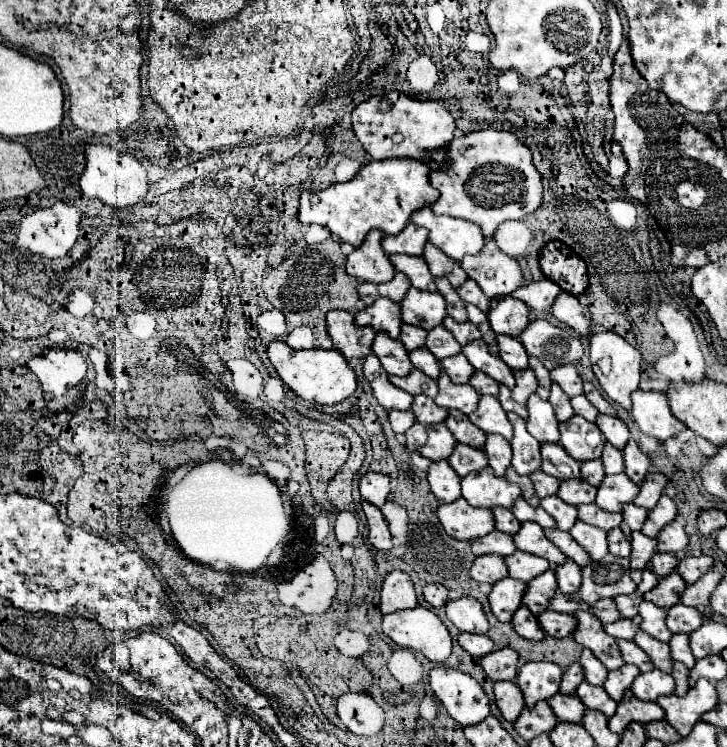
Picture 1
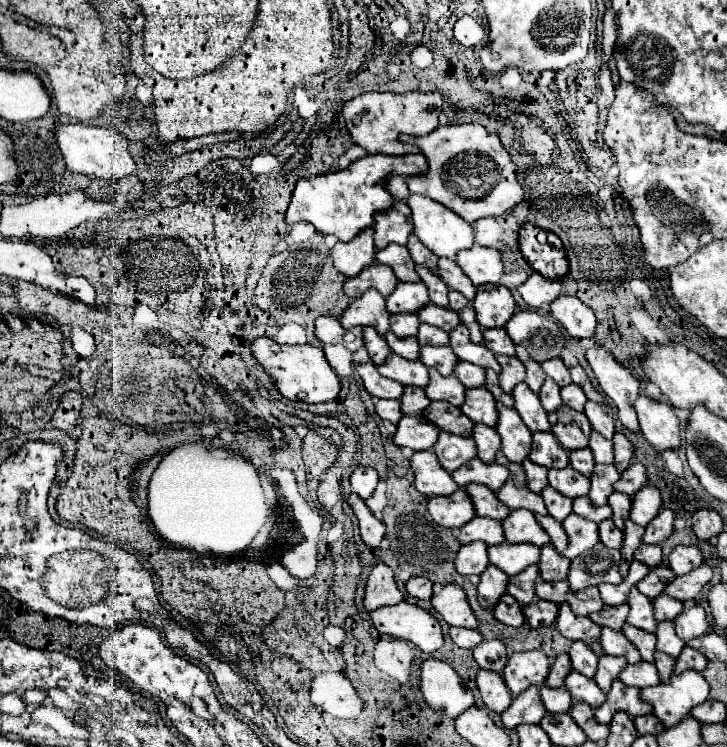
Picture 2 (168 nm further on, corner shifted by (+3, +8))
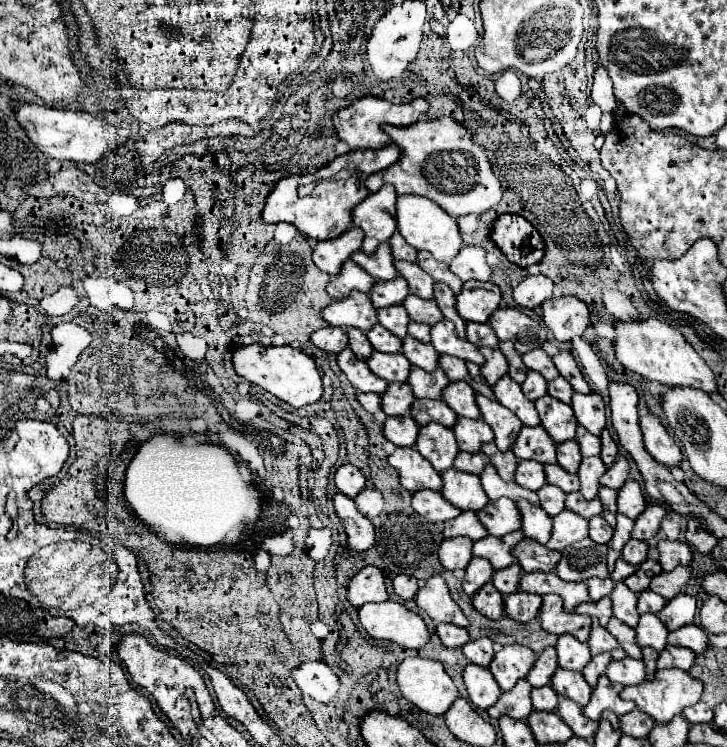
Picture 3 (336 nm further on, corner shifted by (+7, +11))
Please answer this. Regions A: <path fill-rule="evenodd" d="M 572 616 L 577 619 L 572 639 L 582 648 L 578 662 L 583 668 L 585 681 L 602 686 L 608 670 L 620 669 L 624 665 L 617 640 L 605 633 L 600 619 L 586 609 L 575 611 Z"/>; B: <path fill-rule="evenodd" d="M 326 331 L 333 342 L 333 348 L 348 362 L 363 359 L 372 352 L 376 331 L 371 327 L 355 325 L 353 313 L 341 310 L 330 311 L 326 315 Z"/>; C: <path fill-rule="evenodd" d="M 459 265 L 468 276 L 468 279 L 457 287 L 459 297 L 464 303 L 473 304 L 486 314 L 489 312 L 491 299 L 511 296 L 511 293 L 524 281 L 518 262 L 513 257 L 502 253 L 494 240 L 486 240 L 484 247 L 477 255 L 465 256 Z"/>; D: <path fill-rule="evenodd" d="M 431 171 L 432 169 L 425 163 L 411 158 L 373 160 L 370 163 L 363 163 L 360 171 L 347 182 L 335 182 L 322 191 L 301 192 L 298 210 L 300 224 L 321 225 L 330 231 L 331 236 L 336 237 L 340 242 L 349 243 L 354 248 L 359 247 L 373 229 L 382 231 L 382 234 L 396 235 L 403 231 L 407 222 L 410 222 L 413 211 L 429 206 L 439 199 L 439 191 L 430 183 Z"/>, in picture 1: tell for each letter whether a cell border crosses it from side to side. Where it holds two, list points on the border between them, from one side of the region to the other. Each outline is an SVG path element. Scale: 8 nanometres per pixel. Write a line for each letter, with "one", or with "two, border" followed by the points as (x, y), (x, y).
A: two, border (582, 648), (588, 648), (608, 669)
B: one
C: two, border (468, 278), (483, 291), (489, 300)
D: one

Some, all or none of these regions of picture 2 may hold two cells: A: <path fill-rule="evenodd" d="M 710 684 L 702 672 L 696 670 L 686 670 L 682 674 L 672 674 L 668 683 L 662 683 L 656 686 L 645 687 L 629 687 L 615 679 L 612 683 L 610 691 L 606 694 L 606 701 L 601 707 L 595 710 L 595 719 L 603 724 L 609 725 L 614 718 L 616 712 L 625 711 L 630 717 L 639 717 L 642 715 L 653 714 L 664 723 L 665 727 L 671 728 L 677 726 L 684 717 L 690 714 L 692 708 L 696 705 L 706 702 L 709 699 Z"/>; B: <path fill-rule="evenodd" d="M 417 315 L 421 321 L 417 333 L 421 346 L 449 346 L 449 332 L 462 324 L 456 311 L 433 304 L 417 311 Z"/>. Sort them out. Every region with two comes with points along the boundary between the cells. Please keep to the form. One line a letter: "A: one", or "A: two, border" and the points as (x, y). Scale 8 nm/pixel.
A: two, border (641, 689), (640, 694), (651, 705), (653, 713)
B: two, border (421, 322), (433, 324), (448, 332)

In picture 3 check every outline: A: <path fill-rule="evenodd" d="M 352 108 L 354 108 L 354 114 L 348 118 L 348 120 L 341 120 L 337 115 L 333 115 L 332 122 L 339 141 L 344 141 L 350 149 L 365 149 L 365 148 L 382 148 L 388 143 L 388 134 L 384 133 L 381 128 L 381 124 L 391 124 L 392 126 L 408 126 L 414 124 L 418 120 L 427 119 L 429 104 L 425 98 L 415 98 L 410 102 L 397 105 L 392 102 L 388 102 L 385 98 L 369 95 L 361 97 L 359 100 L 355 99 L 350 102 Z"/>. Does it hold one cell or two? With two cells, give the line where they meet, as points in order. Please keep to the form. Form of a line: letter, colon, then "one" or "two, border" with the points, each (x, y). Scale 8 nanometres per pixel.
A: one

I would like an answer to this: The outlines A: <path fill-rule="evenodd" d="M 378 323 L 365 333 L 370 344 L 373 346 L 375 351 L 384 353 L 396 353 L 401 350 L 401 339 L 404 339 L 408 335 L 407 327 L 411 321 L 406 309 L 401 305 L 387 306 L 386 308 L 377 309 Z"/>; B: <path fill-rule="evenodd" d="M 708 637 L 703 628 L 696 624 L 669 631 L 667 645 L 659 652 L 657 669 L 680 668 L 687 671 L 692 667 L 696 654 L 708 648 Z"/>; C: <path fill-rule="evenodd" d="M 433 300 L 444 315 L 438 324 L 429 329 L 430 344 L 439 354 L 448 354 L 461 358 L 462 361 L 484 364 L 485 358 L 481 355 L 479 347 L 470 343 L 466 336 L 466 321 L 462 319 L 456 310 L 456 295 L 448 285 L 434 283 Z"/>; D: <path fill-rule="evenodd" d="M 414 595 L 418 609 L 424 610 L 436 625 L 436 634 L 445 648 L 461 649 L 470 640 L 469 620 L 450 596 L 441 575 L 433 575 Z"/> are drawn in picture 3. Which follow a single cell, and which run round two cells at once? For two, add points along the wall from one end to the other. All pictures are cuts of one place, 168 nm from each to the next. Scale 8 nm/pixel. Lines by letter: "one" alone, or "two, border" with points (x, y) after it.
A: two, border (379, 324), (390, 332), (401, 338)
B: two, border (667, 645), (686, 647), (696, 653)
C: two, border (444, 319), (453, 324), (454, 331), (460, 337), (464, 337)
D: two, border (437, 623), (449, 622), (467, 629)

